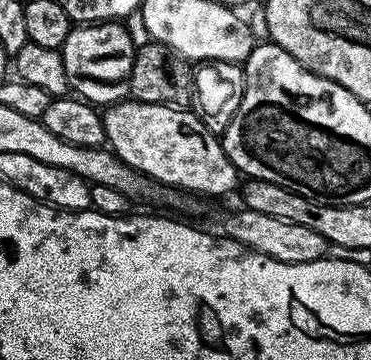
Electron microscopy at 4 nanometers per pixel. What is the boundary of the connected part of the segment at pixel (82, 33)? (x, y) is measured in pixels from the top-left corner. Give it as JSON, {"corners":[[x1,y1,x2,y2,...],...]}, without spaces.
{"corners":[[118,20,75,25,68,32,68,40,64,40,60,51,62,59,64,60,64,72,70,81,69,89,73,91,77,97,91,104,97,104,102,108,119,101,120,94,118,94,118,85,120,85,121,82,123,85,123,83,129,79,130,73,132,72,136,41,134,42,133,36,122,26,125,25]]}

